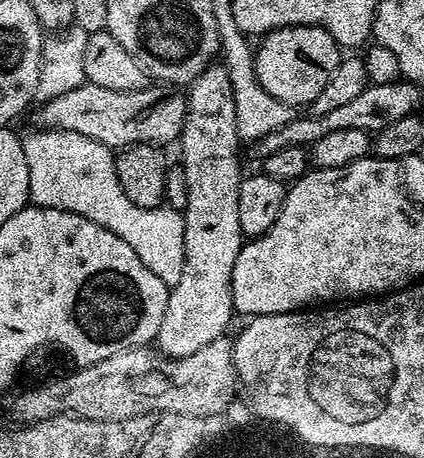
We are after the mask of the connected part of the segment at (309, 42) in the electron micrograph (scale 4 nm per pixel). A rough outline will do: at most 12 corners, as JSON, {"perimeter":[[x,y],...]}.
{"perimeter":[[319,25],[273,29],[254,70],[268,95],[314,102],[344,56]]}

